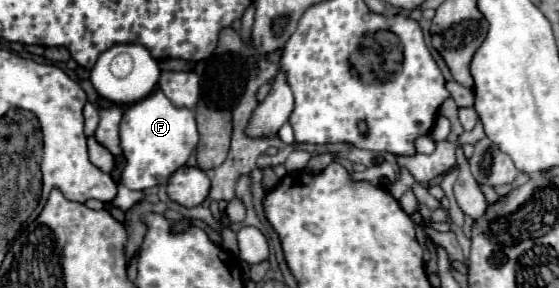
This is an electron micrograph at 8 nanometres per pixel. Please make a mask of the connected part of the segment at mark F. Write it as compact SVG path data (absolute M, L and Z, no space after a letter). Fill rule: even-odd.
M157 88L153 90L153 94L131 104L123 112L119 140L125 158L121 172L123 186L127 186L129 190L147 190L159 184L167 184L169 176L185 166L187 158L197 146L199 134L195 126L195 110L173 106L171 100Z

